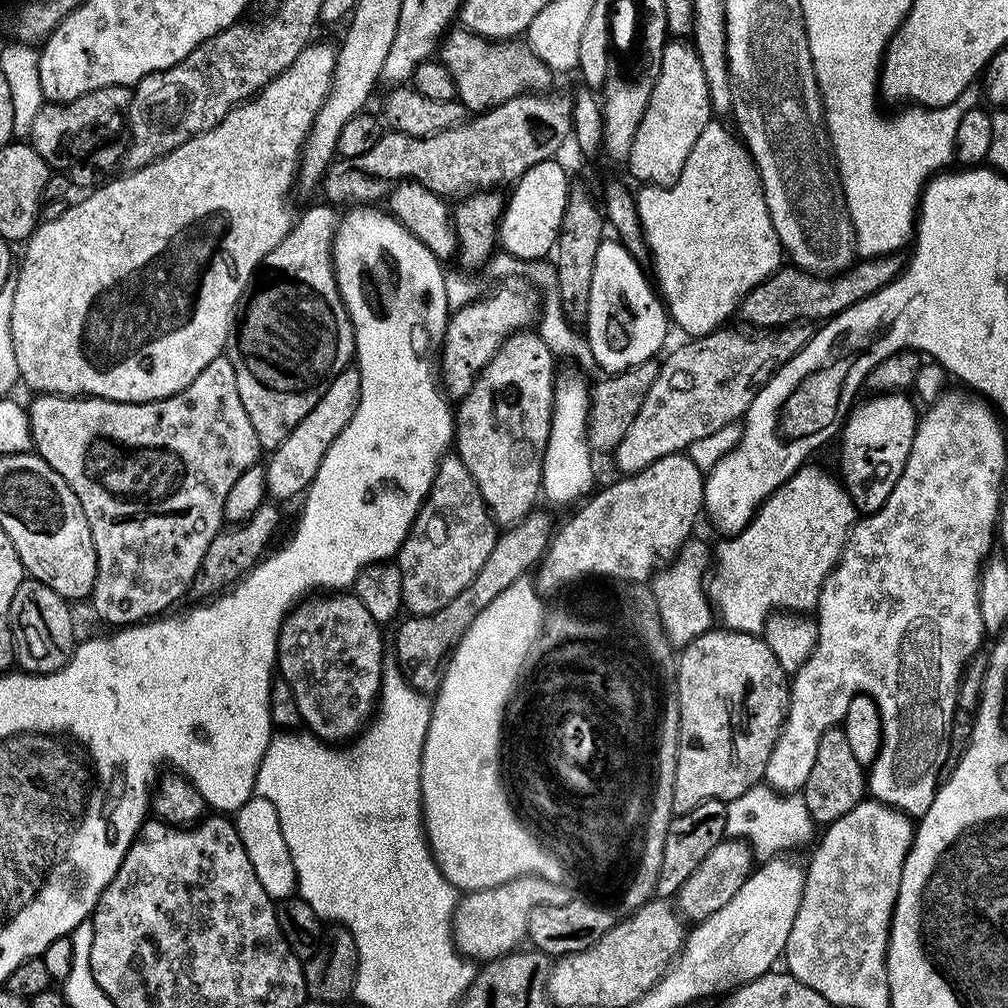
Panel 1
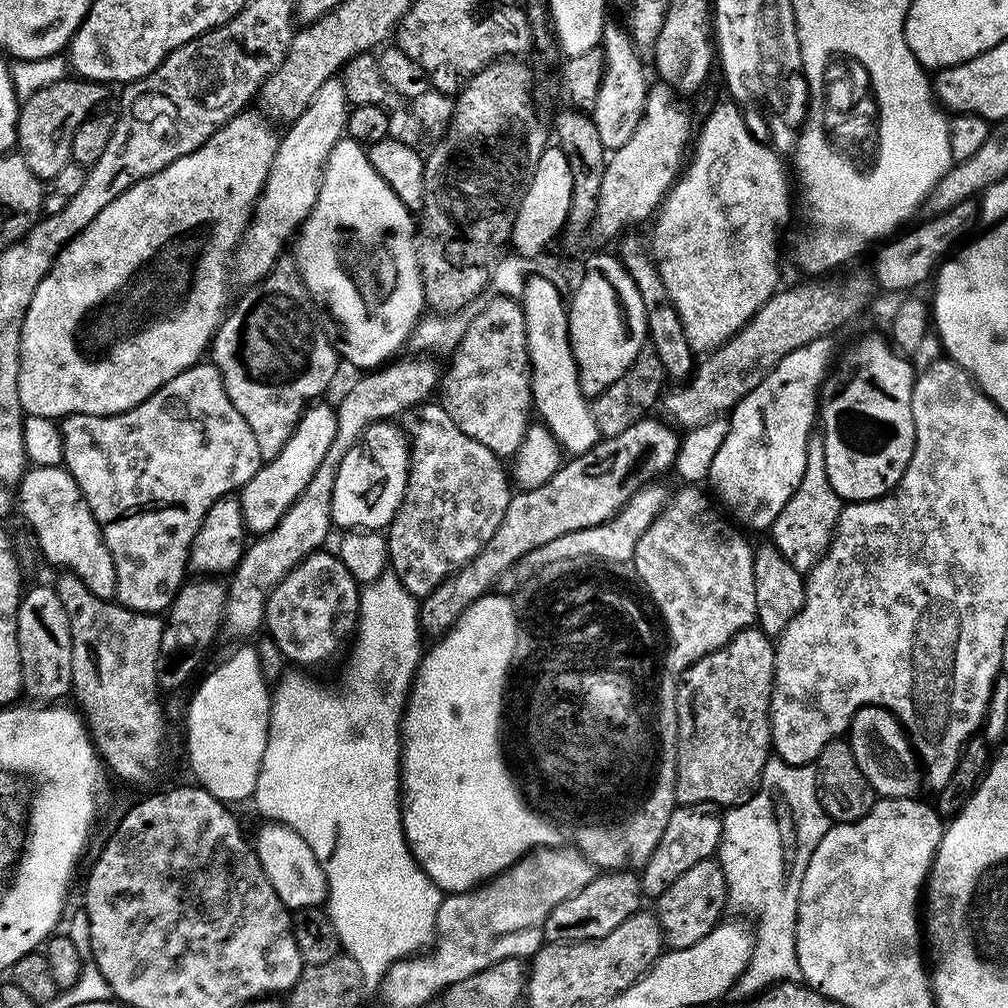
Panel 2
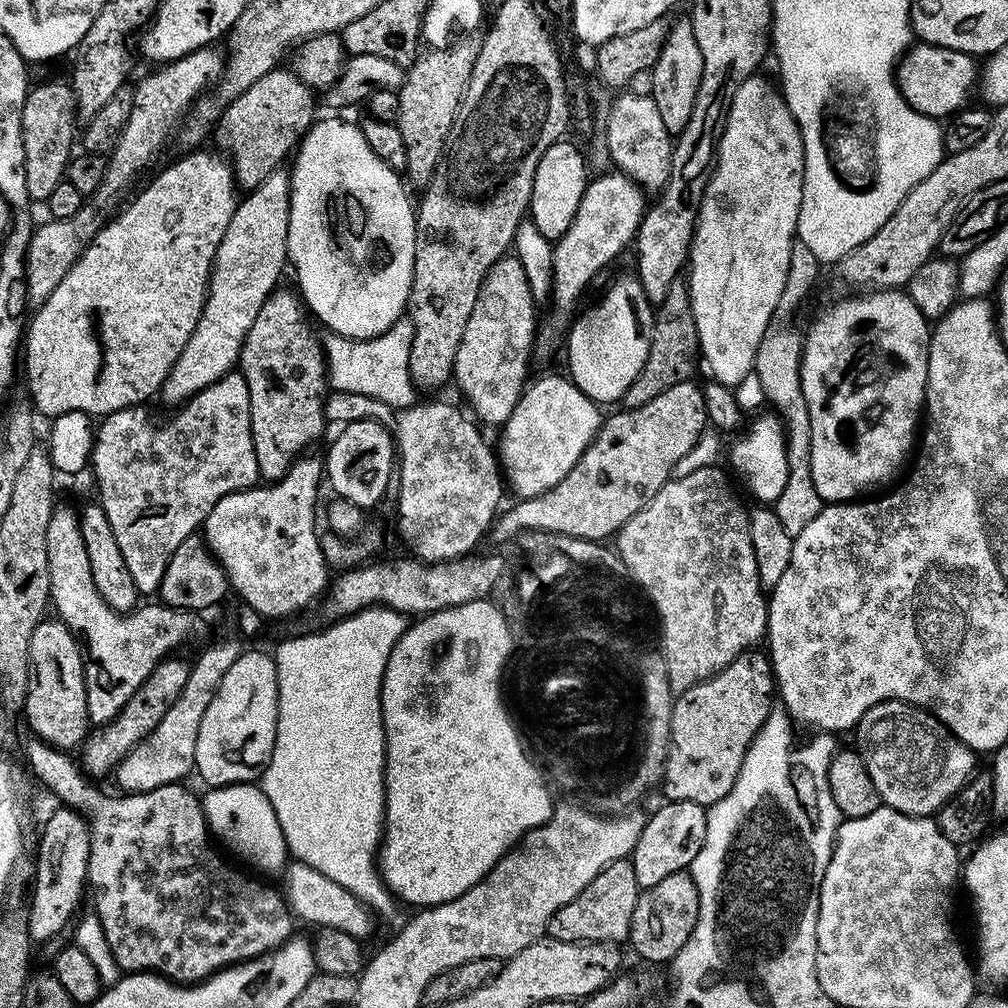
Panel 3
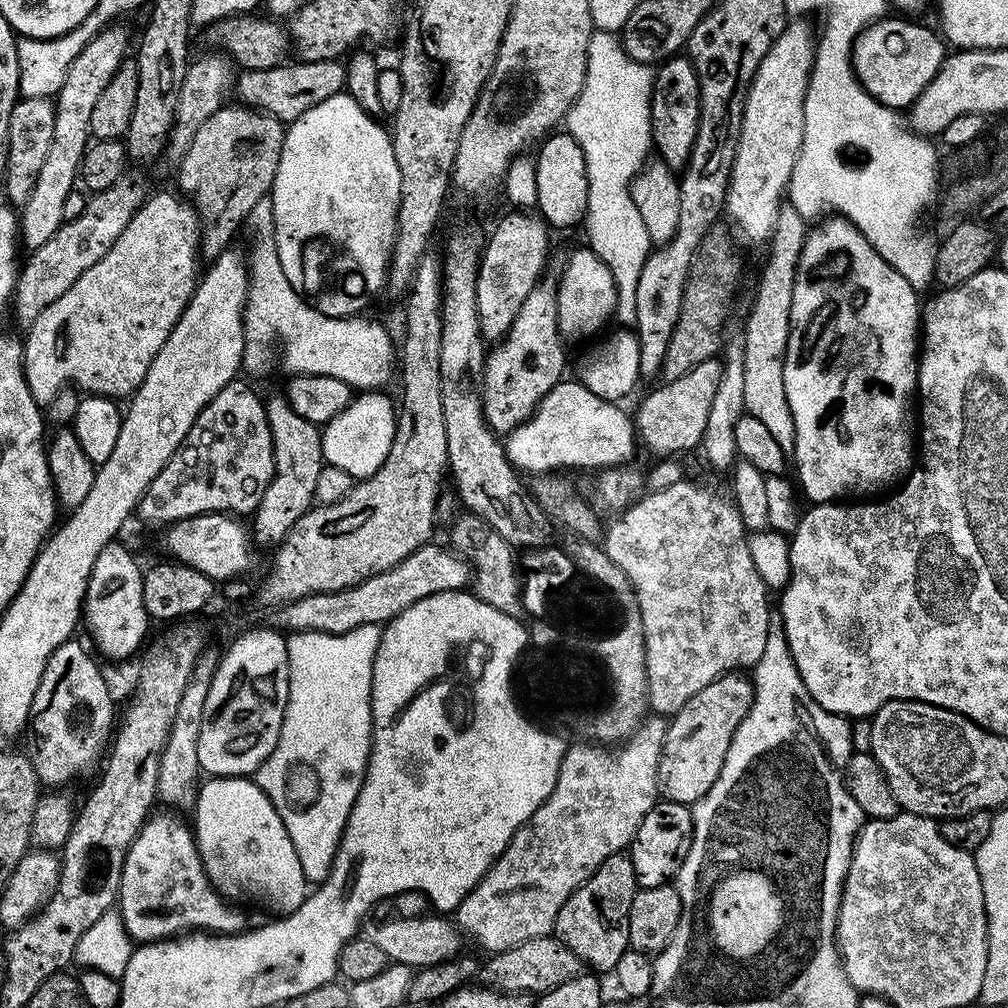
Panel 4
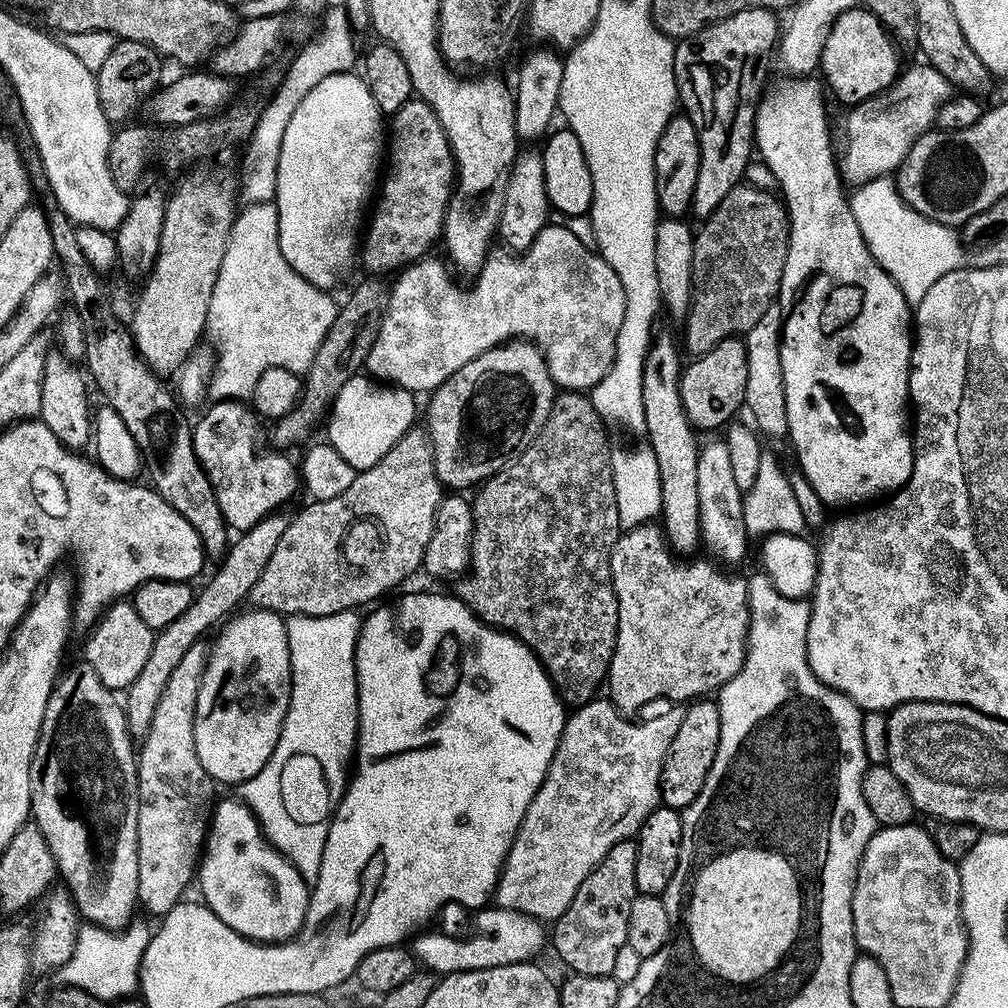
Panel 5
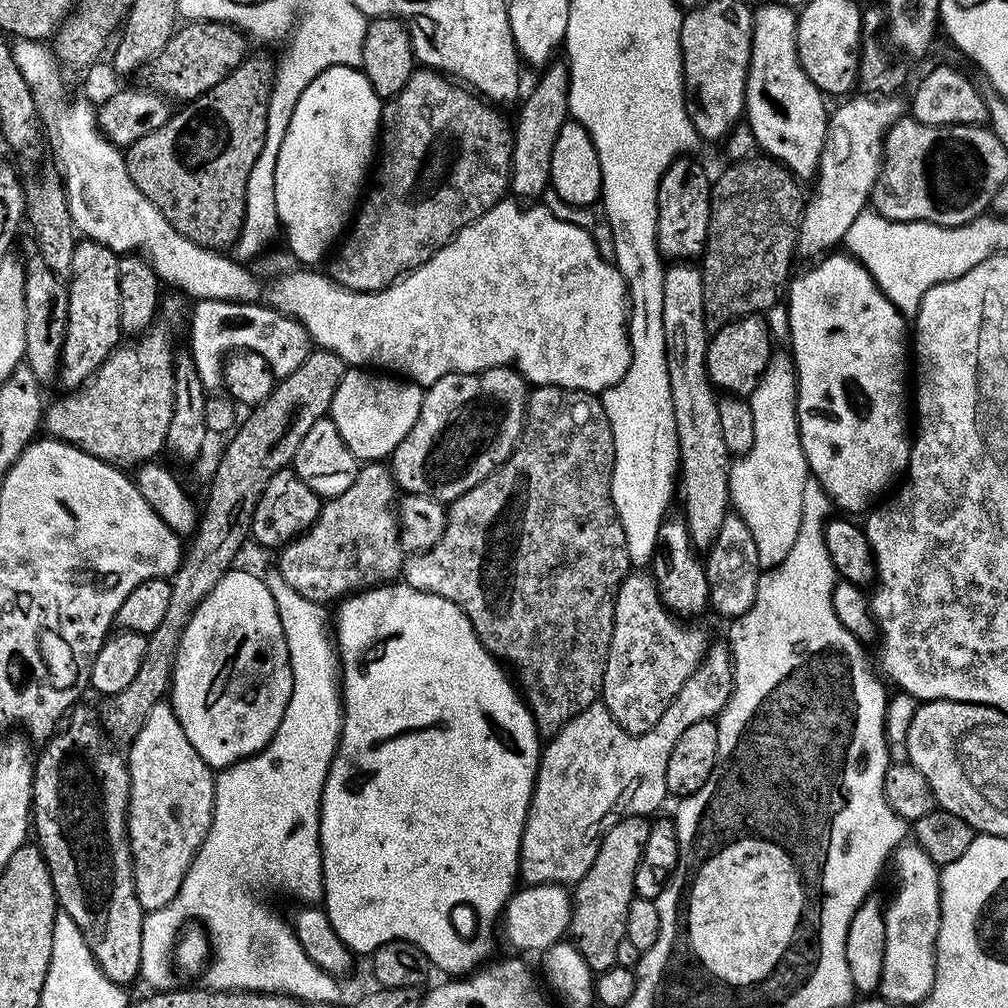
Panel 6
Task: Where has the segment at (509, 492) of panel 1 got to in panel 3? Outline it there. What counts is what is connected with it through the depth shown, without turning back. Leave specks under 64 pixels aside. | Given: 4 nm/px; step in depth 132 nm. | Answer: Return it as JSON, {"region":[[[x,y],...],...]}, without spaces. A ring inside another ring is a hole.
{"region":[[[509,254],[494,262],[482,282],[470,322],[466,322],[466,334],[462,334],[454,369],[454,384],[468,399],[471,415],[481,425],[503,426],[525,392],[524,379],[528,376],[528,363],[534,360],[538,331],[536,308],[538,301],[532,297],[526,270],[522,270],[519,258]]]}

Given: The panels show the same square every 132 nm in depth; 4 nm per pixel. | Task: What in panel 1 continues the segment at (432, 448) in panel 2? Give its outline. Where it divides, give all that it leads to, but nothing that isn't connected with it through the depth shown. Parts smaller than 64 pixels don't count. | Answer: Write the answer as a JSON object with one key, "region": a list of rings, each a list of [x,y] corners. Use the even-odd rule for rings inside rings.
{"region":[[[445,456],[398,553],[403,607],[411,615],[425,616],[458,598],[470,586],[474,574],[482,570],[486,558],[490,558],[497,535],[498,525],[492,521],[470,470],[466,470],[459,456]]]}

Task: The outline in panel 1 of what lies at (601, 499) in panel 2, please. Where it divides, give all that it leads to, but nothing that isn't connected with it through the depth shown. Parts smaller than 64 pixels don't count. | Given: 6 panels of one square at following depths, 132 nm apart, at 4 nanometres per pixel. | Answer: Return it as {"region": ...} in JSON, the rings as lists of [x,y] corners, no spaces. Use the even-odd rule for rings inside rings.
{"region":[[[534,510],[529,516],[522,518],[522,522],[513,524],[511,528],[505,529],[500,535],[497,535],[494,550],[490,550],[490,558],[486,558],[482,570],[478,570],[478,574],[474,574],[470,586],[466,586],[466,590],[462,590],[462,594],[458,594],[458,598],[446,602],[446,606],[442,606],[442,610],[434,610],[434,614],[409,615],[408,620],[401,619],[399,621],[401,624],[400,629],[396,632],[397,661],[395,660],[395,663],[398,665],[400,673],[405,676],[410,682],[410,686],[415,688],[417,692],[435,694],[440,689],[440,683],[444,677],[443,671],[452,651],[458,646],[462,634],[466,634],[470,622],[474,622],[474,618],[478,618],[478,614],[482,610],[486,610],[486,606],[490,606],[490,602],[494,602],[494,598],[498,598],[498,594],[502,594],[502,590],[514,586],[516,580],[525,579],[529,575],[528,571],[531,570],[532,572],[540,564],[548,549],[549,539],[554,532],[551,518],[540,511]]]}

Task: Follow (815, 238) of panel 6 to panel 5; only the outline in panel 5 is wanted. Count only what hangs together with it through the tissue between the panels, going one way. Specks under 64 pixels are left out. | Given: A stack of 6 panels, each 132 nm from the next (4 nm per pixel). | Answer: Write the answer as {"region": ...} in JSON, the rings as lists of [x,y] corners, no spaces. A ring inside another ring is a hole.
{"region":[[[919,62],[913,68],[905,67],[897,76],[896,81],[879,96],[872,96],[863,100],[861,104],[851,105],[847,109],[848,117],[844,120],[844,153],[838,156],[838,167],[841,177],[849,185],[859,186],[877,180],[879,176],[895,173],[901,162],[910,154],[916,139],[926,134],[935,125],[938,110],[954,95],[954,87],[934,66],[926,62]]]}

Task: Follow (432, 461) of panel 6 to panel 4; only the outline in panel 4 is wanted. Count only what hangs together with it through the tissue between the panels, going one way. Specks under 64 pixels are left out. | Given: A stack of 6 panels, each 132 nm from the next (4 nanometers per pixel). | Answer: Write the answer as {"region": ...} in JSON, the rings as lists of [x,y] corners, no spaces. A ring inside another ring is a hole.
{"region":[[[541,279],[522,302],[518,318],[510,326],[504,339],[487,353],[484,361],[484,419],[497,434],[509,434],[531,419],[550,389],[562,380],[564,372],[564,347],[566,341],[560,334],[556,309],[555,279]]]}

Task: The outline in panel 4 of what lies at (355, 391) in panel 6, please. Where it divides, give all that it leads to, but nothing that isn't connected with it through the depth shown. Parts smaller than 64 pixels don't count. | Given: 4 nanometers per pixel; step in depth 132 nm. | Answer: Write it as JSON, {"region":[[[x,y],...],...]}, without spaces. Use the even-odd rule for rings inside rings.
{"region":[[[364,390],[344,405],[329,424],[323,425],[324,458],[327,463],[346,470],[353,478],[372,476],[386,462],[396,433],[397,409],[394,400],[380,390]]]}

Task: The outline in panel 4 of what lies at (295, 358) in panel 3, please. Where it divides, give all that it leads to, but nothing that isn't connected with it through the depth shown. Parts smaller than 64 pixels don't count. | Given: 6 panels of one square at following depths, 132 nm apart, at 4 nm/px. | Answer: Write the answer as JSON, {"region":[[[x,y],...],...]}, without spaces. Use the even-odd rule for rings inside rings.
{"region":[[[283,395],[276,396],[266,404],[266,418],[270,422],[270,438],[274,446],[274,478],[262,494],[256,511],[251,513],[250,536],[257,545],[279,545],[284,535],[313,507],[318,486],[318,474],[325,466],[324,438],[321,429],[302,414],[294,414],[294,406]]]}

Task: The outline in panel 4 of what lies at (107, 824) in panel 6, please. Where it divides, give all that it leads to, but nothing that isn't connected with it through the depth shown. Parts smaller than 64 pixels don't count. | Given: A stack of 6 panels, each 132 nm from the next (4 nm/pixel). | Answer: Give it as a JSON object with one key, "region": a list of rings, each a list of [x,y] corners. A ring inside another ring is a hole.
{"region":[[[67,640],[54,650],[54,654],[50,654],[50,662],[46,662],[42,682],[38,682],[38,690],[34,694],[34,711],[30,717],[30,759],[44,786],[68,786],[64,784],[82,775],[87,768],[94,767],[96,763],[97,767],[109,747],[118,716],[118,708],[116,712],[112,705],[112,692],[95,658],[78,640]]]}

